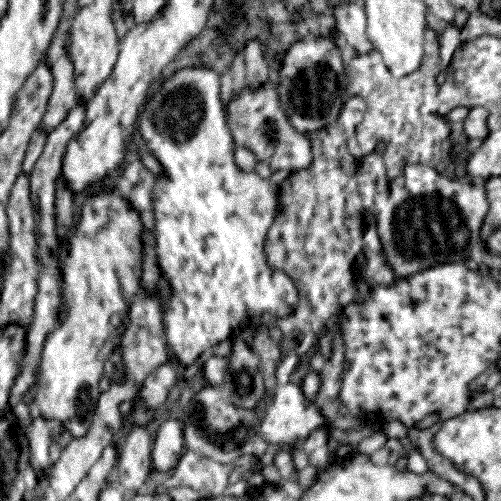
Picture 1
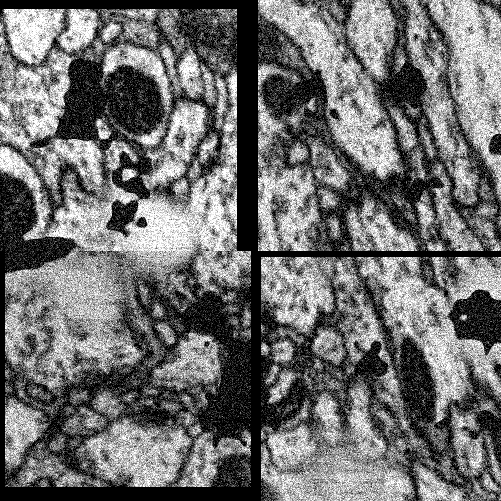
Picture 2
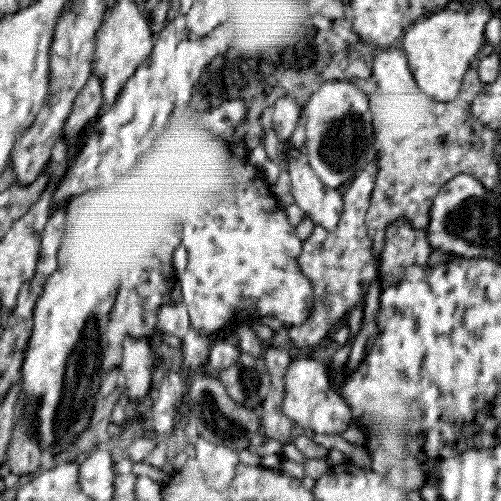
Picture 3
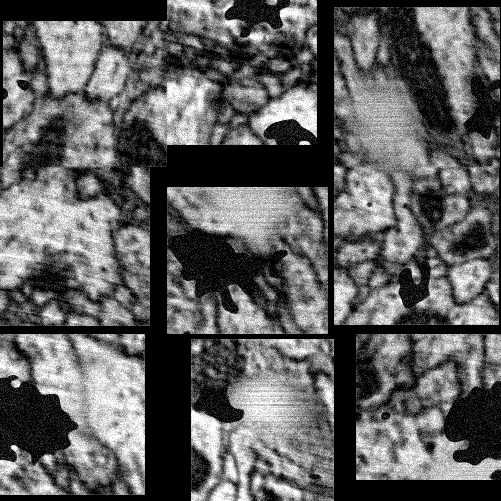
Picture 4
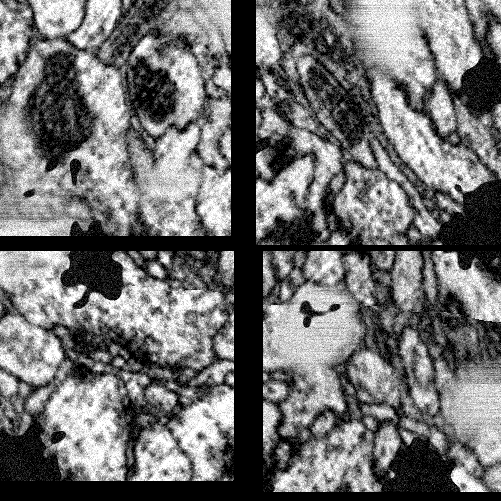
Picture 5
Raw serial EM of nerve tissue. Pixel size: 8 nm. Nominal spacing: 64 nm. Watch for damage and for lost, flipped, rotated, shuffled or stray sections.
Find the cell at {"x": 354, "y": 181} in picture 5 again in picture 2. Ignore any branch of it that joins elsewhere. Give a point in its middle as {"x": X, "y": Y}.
{"x": 366, "y": 341}

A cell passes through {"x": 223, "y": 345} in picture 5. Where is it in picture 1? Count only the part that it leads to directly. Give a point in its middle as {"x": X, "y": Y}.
{"x": 285, "y": 418}

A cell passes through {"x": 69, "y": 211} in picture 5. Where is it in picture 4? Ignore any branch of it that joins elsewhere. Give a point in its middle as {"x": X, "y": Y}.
{"x": 443, "y": 387}

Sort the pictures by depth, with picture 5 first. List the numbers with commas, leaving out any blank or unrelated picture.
5, 4, 3, 2, 1

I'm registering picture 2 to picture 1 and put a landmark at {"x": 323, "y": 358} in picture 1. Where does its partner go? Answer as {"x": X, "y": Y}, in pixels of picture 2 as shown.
{"x": 153, "y": 312}

